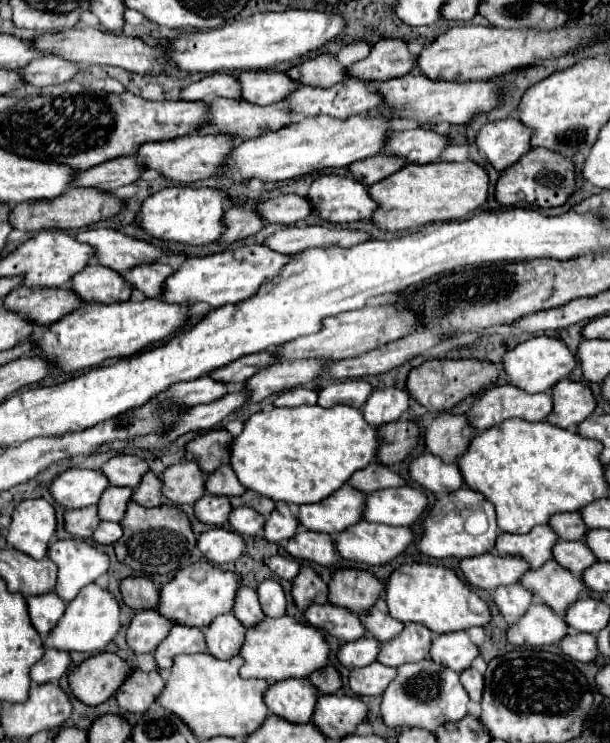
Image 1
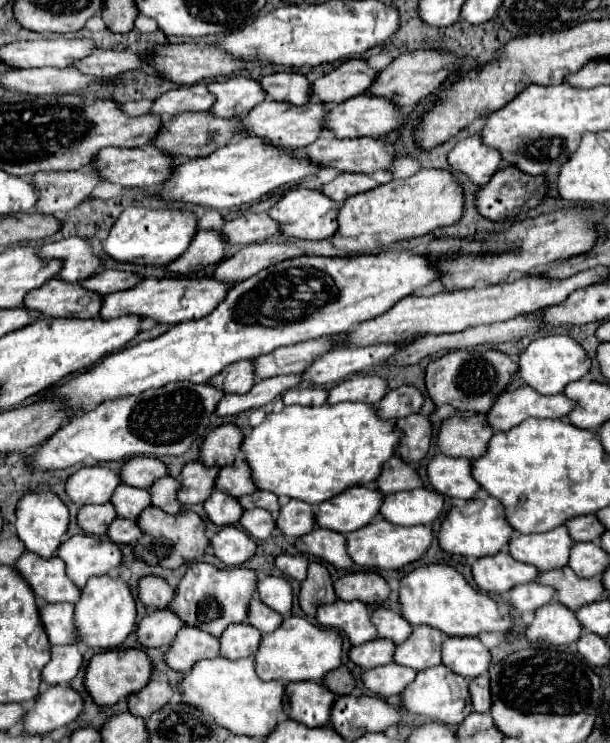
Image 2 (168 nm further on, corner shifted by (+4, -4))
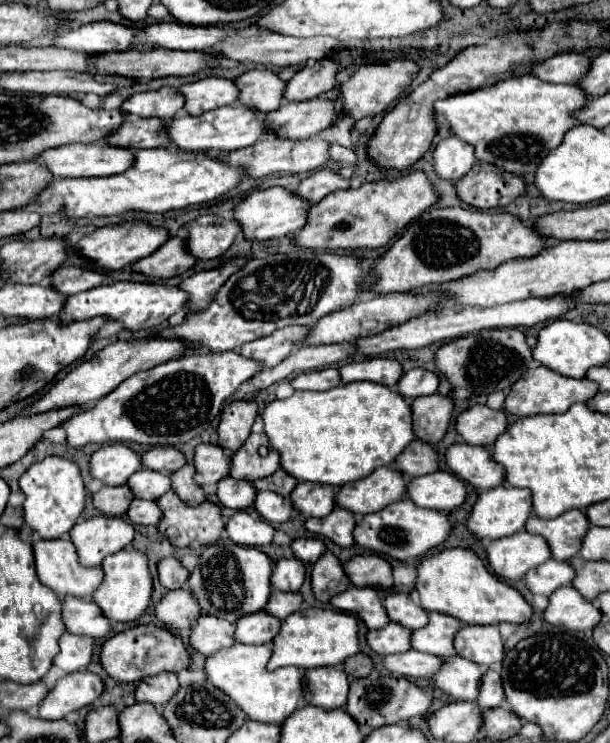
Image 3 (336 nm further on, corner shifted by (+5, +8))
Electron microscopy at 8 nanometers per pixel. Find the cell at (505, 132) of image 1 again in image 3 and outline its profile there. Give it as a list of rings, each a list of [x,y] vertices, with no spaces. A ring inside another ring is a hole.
[[[457,136],[441,140],[433,152],[435,174],[441,180],[457,182],[461,176],[465,176],[465,172],[469,172],[469,168],[473,168],[475,162],[477,160],[473,160],[473,148],[469,148],[469,144],[463,140],[457,140]]]

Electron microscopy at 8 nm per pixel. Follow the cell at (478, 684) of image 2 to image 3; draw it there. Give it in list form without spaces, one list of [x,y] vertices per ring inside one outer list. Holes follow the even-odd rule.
[[[487,670],[483,676],[483,682],[481,682],[481,692],[479,692],[477,704],[483,710],[489,710],[489,708],[499,708],[503,704],[503,700],[505,700],[505,692],[503,692],[501,674]]]

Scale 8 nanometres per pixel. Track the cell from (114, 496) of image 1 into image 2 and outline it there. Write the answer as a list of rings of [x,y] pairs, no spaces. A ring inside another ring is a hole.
[[[120,484],[114,490],[114,496],[110,498],[110,504],[114,506],[118,518],[136,520],[140,516],[140,512],[150,506],[150,496],[148,496],[148,490]]]

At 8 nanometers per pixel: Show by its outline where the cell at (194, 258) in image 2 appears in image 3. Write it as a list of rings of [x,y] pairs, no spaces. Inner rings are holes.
[[[179,236],[169,238],[165,244],[161,244],[151,256],[141,258],[131,266],[133,272],[145,274],[149,278],[173,278],[183,272],[187,272],[197,260],[185,252],[185,244]]]

